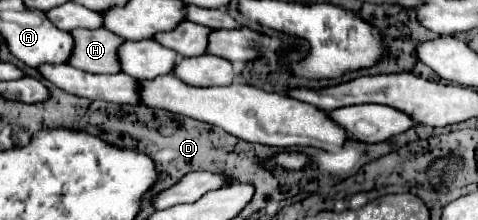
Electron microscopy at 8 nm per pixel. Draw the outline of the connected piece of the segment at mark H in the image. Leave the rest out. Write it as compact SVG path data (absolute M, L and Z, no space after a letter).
M105 28L71 30L73 36L73 52L67 64L91 72L91 74L117 74L121 68L117 66L117 46L121 46L123 38L109 34Z

